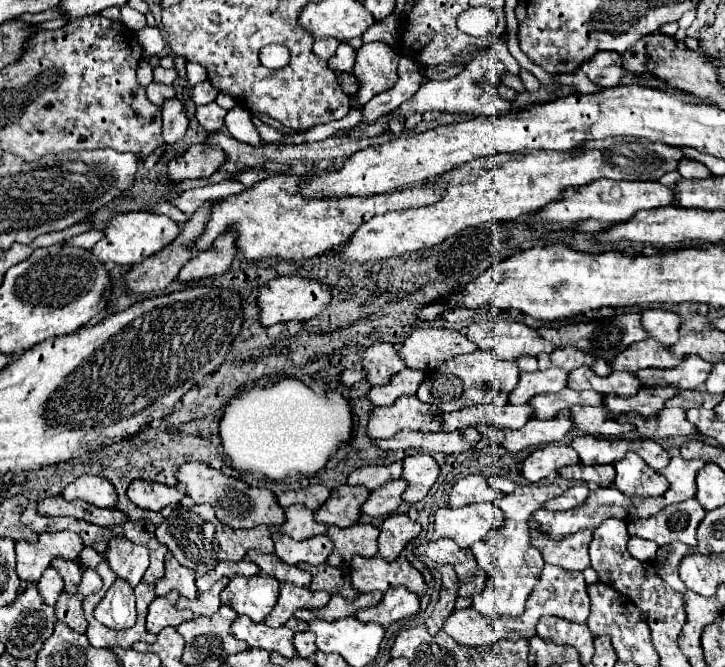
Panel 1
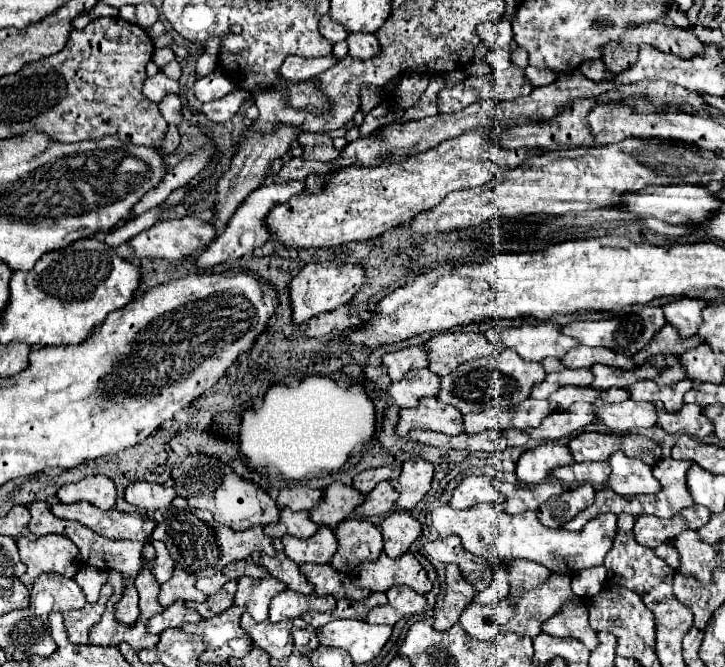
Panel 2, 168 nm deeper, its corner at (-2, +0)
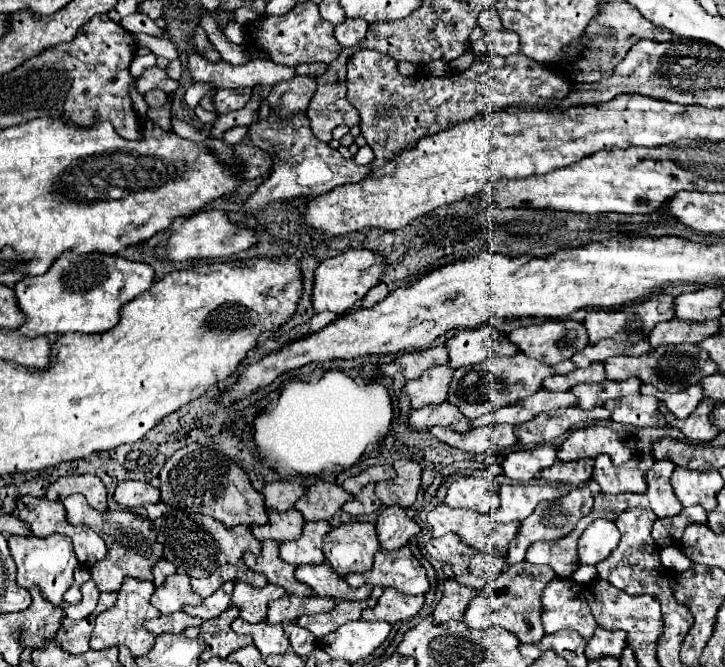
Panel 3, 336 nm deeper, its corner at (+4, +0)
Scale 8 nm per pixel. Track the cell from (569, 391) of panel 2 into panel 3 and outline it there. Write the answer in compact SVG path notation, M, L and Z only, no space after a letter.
M627 379L623 383L583 383L575 385L569 391L577 397L579 409L593 409L597 405L603 405L609 399L619 399L627 395L639 395L639 379Z

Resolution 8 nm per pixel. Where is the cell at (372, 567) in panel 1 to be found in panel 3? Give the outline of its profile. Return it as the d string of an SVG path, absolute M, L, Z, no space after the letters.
M409 547L399 551L377 551L375 563L365 573L349 573L345 577L349 587L361 585L379 585L379 587L395 587L405 595L423 595L429 591L425 569L411 555Z

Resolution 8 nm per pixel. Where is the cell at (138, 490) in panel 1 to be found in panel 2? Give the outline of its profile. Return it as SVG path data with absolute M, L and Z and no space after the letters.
M137 481L125 489L125 501L143 509L163 509L175 499L175 489L157 483Z

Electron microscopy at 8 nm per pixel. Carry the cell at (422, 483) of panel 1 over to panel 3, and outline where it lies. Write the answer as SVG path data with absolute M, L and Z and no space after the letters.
M399 459L393 463L397 477L391 481L389 491L385 493L385 483L377 483L377 497L383 501L383 505L399 505L403 509L411 507L415 497L417 497L417 489L421 485L421 465L409 459Z

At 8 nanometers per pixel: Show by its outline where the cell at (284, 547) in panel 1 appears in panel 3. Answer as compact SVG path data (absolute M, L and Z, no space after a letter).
M315 521L307 523L305 531L295 541L285 541L279 545L281 559L291 565L318 565L325 561L325 555L321 551L323 537L329 533L331 525L327 521Z

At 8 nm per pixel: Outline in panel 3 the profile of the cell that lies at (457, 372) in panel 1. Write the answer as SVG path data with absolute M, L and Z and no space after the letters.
M521 351L513 357L491 357L483 363L465 365L465 367L455 369L453 379L449 383L447 403L459 407L459 411L467 419L475 419L475 417L495 411L495 407L499 409L499 407L523 401L525 397L533 395L541 387L543 379L549 375L555 375L553 367L539 363L535 359L527 359L527 355L523 355Z

